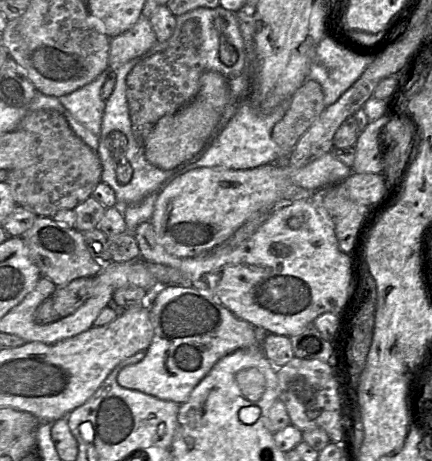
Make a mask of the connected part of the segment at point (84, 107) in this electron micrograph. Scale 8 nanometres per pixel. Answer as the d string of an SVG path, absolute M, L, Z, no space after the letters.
M109 68L91 83L61 97L63 107L85 128L99 136L105 109L101 89L109 74Z

